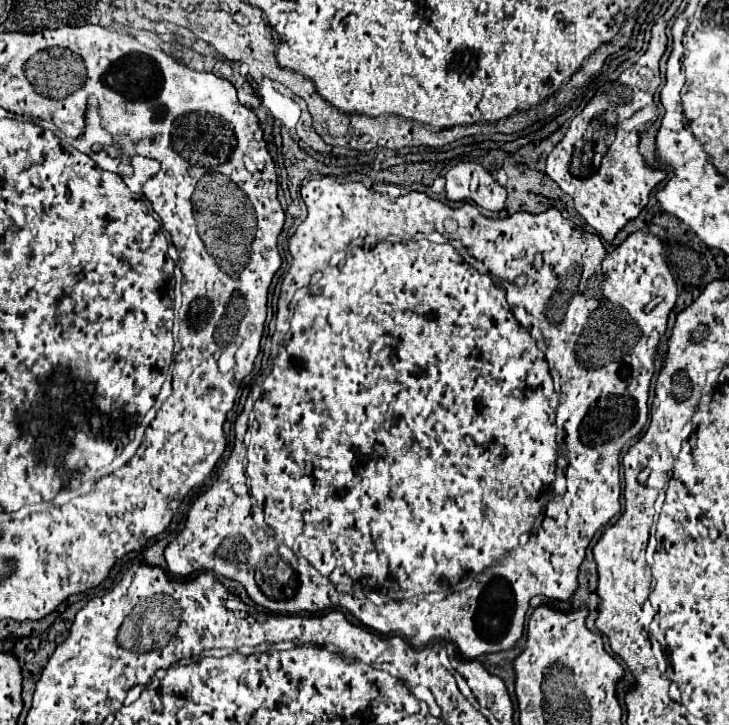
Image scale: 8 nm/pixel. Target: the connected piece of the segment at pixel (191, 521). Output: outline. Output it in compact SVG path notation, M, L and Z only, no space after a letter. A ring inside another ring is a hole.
M322 176L322 178L314 178L314 180L310 180L310 182L308 182L308 184L306 184L306 186L304 186L304 188L302 188L302 190L300 190L300 196L302 196L302 200L304 200L304 204L306 204L306 208L308 208L308 216L306 216L306 220L304 220L304 222L302 222L302 224L300 224L300 226L298 226L298 228L296 228L296 232L294 232L294 234L292 234L292 238L290 238L290 242L288 242L288 252L290 252L290 256L292 256L292 262L290 262L290 270L288 270L288 272L286 272L286 274L284 274L284 280L282 280L282 288L280 288L280 296L278 296L278 306L276 306L276 308L278 308L278 310L276 310L276 316L275 316L275 330L274 330L274 333L273 333L273 335L272 335L272 337L271 337L271 344L272 344L272 351L273 351L273 353L274 353L274 357L271 357L271 358L270 358L270 360L271 360L271 363L272 363L272 370L270 370L270 374L268 374L268 376L266 376L266 380L264 380L264 386L262 386L262 388L264 388L264 392L262 392L262 398L260 398L260 402L258 402L258 404L256 404L256 426L252 426L252 425L253 425L253 422L254 422L254 420L255 420L255 413L254 413L254 411L253 411L253 408L254 408L254 401L253 401L253 399L252 399L252 398L251 398L251 395L249 395L249 396L248 396L248 398L247 398L247 399L246 399L246 402L245 402L245 405L244 405L244 408L243 408L243 411L242 411L242 412L241 412L241 413L240 413L240 414L239 414L239 415L238 415L238 417L237 417L237 419L236 419L236 421L235 421L235 423L234 423L234 432L235 432L235 441L234 441L234 446L233 446L233 448L232 448L232 452L230 452L230 458L228 458L228 460L226 460L226 466L224 466L224 468L222 468L222 472L220 472L220 474L218 474L218 478L216 478L216 482L214 482L214 484L212 484L212 486L210 486L210 488L208 488L208 490L206 490L206 492L202 492L202 494L200 494L200 496L198 496L198 498L196 498L196 500L194 500L194 504L192 504L192 506L190 506L190 510L188 510L188 514L186 514L186 522L184 522L184 528L182 528L182 532L180 532L180 534L178 534L178 536L176 536L176 540L172 540L172 542L170 542L170 544L168 544L168 546L166 546L166 550L164 550L164 556L166 556L166 564L168 564L168 570L170 570L170 572L172 572L172 574L174 574L174 576L180 576L180 578L186 578L186 576L190 576L190 574L194 574L194 572L200 572L200 570L212 570L212 572L216 572L216 574L220 574L220 576L224 576L224 578L230 578L230 580L236 580L236 582L240 582L240 584L242 584L242 586L244 586L244 588L246 588L246 592L248 592L248 594L250 594L250 598L252 598L252 600L254 600L254 602L256 602L256 604L260 604L260 606L264 606L264 608L268 608L268 610L270 610L270 612L276 612L276 614L298 614L298 612L318 612L318 610L326 610L326 608L330 608L330 606L334 606L334 600L336 600L336 606L340 606L340 608L346 608L346 610L348 610L348 612L350 612L350 614L352 614L352 616L354 616L354 618L358 618L358 620L360 620L360 622L362 622L362 624L364 624L364 626L368 626L368 628L372 628L372 630L376 630L376 632L382 632L382 634L400 634L400 636L406 636L406 638L408 638L408 642L410 642L410 644L412 644L412 646L416 646L416 648L420 648L420 646L426 646L426 644L428 644L428 642L430 642L430 640L436 640L436 638L440 638L440 640L450 640L450 642L454 642L454 644L456 644L456 646L458 646L458 650L460 650L460 652L462 652L462 654L464 654L464 656L466 656L466 658L476 658L476 656L480 656L480 654L490 654L490 652L502 652L502 650L510 650L510 648L514 648L514 644L516 644L516 642L518 642L518 640L520 640L520 638L522 638L522 634L524 634L524 622L526 622L526 614L528 614L528 600L530 600L530 598L532 598L532 596L546 596L546 598L554 598L554 600L568 600L568 598L570 598L570 596L572 596L572 594L574 594L574 590L576 590L576 588L578 588L578 568L580 568L580 564L582 564L582 560L584 560L584 550L586 550L586 548L588 548L588 544L590 544L590 540L592 540L592 536L594 536L594 534L596 534L596 532L598 532L598 530L600 530L600 528L602 528L602 526L606 526L606 524L608 524L608 522L610 522L610 520L612 520L612 518L614 518L614 516L616 516L616 514L618 514L618 512L620 512L620 472L618 472L618 458L620 458L620 452L622 452L622 448L624 448L624 444L626 444L626 442L628 442L628 440L630 440L630 438L634 438L634 436L638 436L638 434L640 434L640 432L642 432L642 428L644 428L644 425L645 425L645 424L646 424L646 423L647 423L647 421L648 421L648 419L649 419L649 414L650 414L650 409L649 409L649 407L648 407L648 406L649 406L649 405L648 405L648 399L649 399L649 392L650 392L650 383L651 383L651 382L652 382L652 378L653 378L653 376L654 376L654 374L655 374L655 372L656 372L656 370L655 370L655 365L654 365L654 356L655 356L655 354L656 354L656 349L657 349L657 346L658 346L658 342L660 342L660 336L662 336L662 334L664 334L664 332L666 332L666 322L668 322L668 314L670 314L670 310L672 310L672 308L674 308L674 302L676 302L676 296L678 296L678 290L676 290L676 280L674 280L674 276L672 276L672 274L670 274L670 268L668 268L668 262L666 262L666 258L664 258L664 248L662 248L662 242L660 242L660 240L658 240L658 238L654 238L654 236L652 236L652 234L648 234L648 232L634 232L634 234L630 234L630 236L628 236L628 238L626 238L626 240L624 240L624 242L622 242L622 244L620 244L620 246L618 246L618 248L616 248L616 250L612 250L612 252L608 252L608 250L606 250L606 246L604 246L604 244L602 244L602 242L600 242L600 238L598 238L598 236L596 236L596 234L586 234L586 232L584 232L584 230L580 230L580 228L576 228L576 226L574 226L574 224L570 224L570 222L568 222L568 220L566 220L566 218L562 218L562 214L560 214L560 212L558 212L558 210L556 210L556 208L550 208L550 210L546 210L546 212L542 212L542 214L528 214L528 212L518 212L518 214L512 214L512 216L508 216L508 218L484 218L484 216L482 216L482 214L480 214L480 212L478 212L478 210L476 210L476 208L474 208L474 206L472 206L472 204L466 204L466 206L462 206L462 208L458 208L458 220L456 220L456 222L458 222L458 224L460 224L460 228L464 228L464 230L468 230L468 232L466 232L466 236L470 236L470 240L468 240L468 244L466 244L466 248L468 248L468 250L470 250L470 252L472 252L472 254L474 254L474 256L476 256L476 258L478 258L478 260L480 260L480 261L478 261L478 260L476 260L476 259L474 259L474 258L473 258L473 257L472 257L472 256L470 256L470 255L469 255L469 253L468 253L468 250L467 250L467 249L466 249L466 248L465 248L465 247L463 247L463 246L462 246L462 244L461 244L461 243L460 243L460 242L459 242L459 241L456 241L456 240L447 240L447 239L446 239L446 238L445 238L445 237L444 237L444 236L443 236L443 235L441 235L441 234L444 234L444 220L446 220L446 218L452 218L452 220L454 220L454 210L452 210L452 208L448 208L448 206L446 206L446 204L444 204L444 202L440 202L440 200L432 200L432 198L428 198L428 196L426 196L426 194L420 194L420 192L408 192L408 194L406 194L406 196L398 196L398 198L390 198L390 196L386 196L386 194L378 194L378 192L370 192L370 190L368 190L368 188L364 188L364 186L362 186L362 184L360 184L360 182L350 182L350 184L340 184L340 182L336 182L336 180L332 180L332 178L328 178L328 176ZM489 270L490 270L490 274L492 274L492 276L496 276L496 278L500 278L500 280L499 280L499 279L495 279L495 280L494 280L494 282L492 282L492 280L490 280L490 276L486 276L486 274L487 274L487 273L488 273L488 272L489 272ZM518 276L524 276L524 278L526 278L526 282L524 282L524 286L522 286L522 288L520 288L520 294L522 294L522 296L524 296L524 300L522 300L522 306L524 306L524 308L526 308L526 310L528 310L528 314L530 314L530 316L534 316L534 318L536 318L536 320L535 320L535 319L534 319L534 318L530 318L530 317L529 317L529 315L528 315L528 314L527 314L527 313L526 313L526 311L525 311L525 310L524 310L524 309L523 309L523 308L522 308L522 307L520 307L520 306L514 306L514 308L513 308L513 314L514 314L514 315L515 315L515 318L516 318L516 320L517 320L517 321L518 321L518 322L519 322L519 324L518 324L518 322L516 322L516 320L514 320L514 316L512 316L512 308L510 308L510 306L508 306L508 303L509 303L509 304L510 304L510 305L511 305L511 306L512 306L512 307L513 307L513 304L514 304L514 303L515 303L515 301L516 301L516 299L517 299L517 297L516 297L516 295L515 295L515 293L509 293L509 288L510 288L510 287L514 287L514 280L516 280L516 278L518 278ZM556 426L557 426L557 435L566 435L566 438L564 438L564 444L562 444L562 445L560 445L560 447L561 447L561 449L562 449L562 456L563 456L563 457L564 457L564 458L566 458L566 460L568 460L568 466L566 466L566 470L564 470L564 474L566 474L566 484L568 484L568 486L566 486L566 492L564 492L564 494L562 494L562 496L556 496L556 498L552 498L552 500L550 500L550 502L548 502L548 498L550 498L550 482L552 482L552 480L554 480L554 472L556 472L556 460L558 460L558 456L560 456L560 450L558 450L558 444L556 444ZM326 508L332 508L332 510L328 510L328 518L330 518L330 520L328 520L328 522L330 522L330 524L334 524L334 526L326 526ZM542 508L544 508L544 518L542 518L542 522L540 522L540 524L538 524L538 526L534 526L534 528L532 528L532 524L534 524L534 522L536 522L536 520L538 520L538 516L540 516L540 514L542 514ZM530 528L532 528L532 534L530 534L530 538L528 538L528 542L526 542L526 544L524 544L524 546L518 546L518 538L520 538L520 534L524 534L524 532L530 532ZM482 564L486 564L486 566L490 566L490 568L486 568L486 570L484 570L484 572L482 572L482 574L480 574L480 576L478 576L478 578L474 578L474 576L470 576L470 572L474 572L474 566L482 566ZM464 578L474 578L474 582L472 582L472 584L470 584L470 586L468 586L468 588L466 588L466 590L462 590L462 591L457 591L457 590L455 590L455 589L454 589L454 584L458 584L458 582L460 582L460 580L464 580ZM342 584L348 584L348 586L352 586L352 588L353 588L353 590L355 590L355 591L356 591L356 590L364 590L364 592L382 592L382 594L386 594L386 596L390 596L390 598L394 598L394 600L390 600L390 602L386 602L386 604L382 604L382 606L376 606L376 604L372 604L372 602L370 602L370 600L358 600L358 592L346 592L346 588L342 588Z

